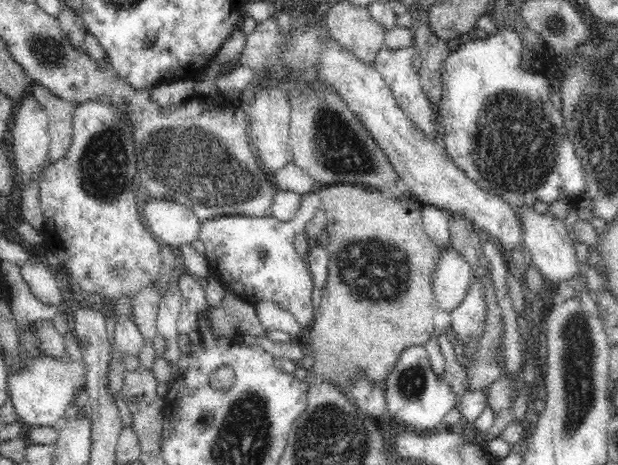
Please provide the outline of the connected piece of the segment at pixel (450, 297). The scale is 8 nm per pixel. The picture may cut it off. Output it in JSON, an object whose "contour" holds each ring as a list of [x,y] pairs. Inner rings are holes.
{"contour":[[[453,246],[440,249],[433,273],[433,292],[438,309],[449,314],[454,311],[464,301],[472,277],[472,266],[462,253]]]}

